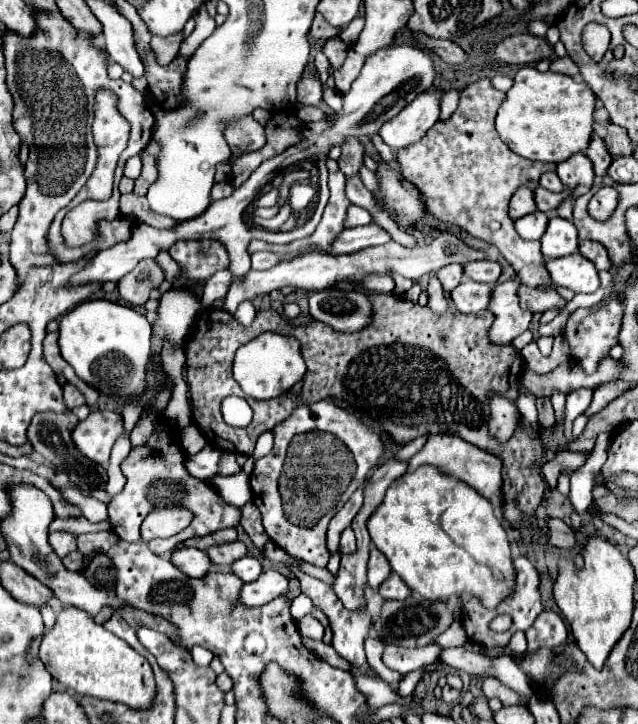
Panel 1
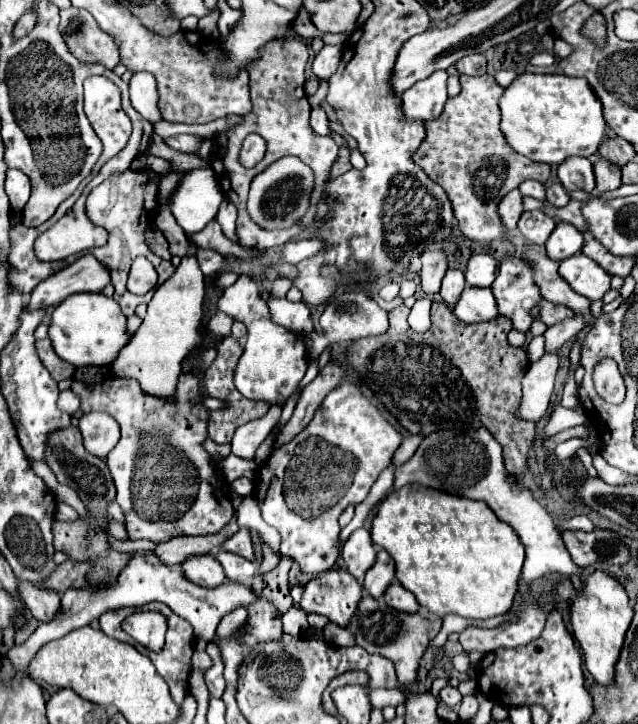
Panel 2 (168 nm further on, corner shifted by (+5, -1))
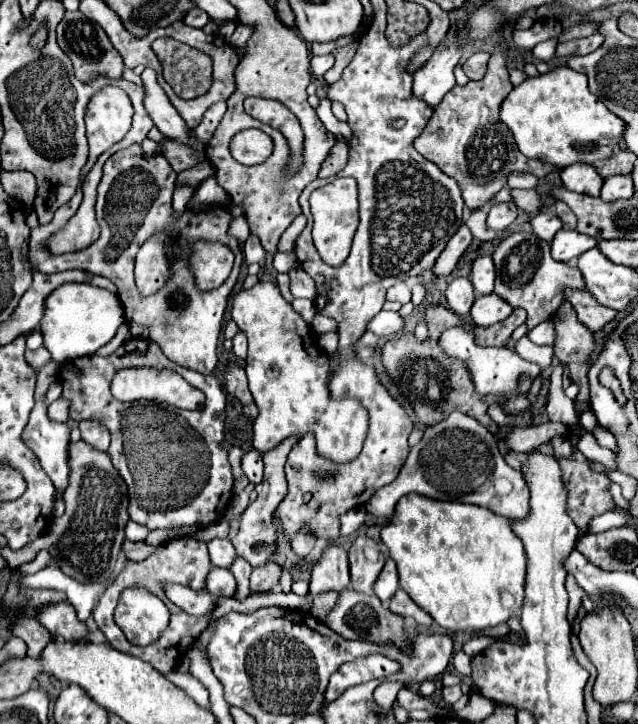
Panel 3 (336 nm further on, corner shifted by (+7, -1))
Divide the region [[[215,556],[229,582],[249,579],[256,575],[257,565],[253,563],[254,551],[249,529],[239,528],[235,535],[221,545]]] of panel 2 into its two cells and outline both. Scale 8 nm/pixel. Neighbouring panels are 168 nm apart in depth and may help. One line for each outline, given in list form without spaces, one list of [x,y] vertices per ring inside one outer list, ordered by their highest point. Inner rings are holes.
[[[239,528],[239,531],[232,537],[229,537],[220,550],[228,553],[236,553],[249,561],[254,561],[254,551],[250,536],[250,530],[246,528]]]
[[[218,550],[215,556],[221,567],[223,567],[224,575],[229,582],[236,582],[239,579],[249,579],[249,577],[256,575],[257,565],[252,561],[240,557],[236,553]]]

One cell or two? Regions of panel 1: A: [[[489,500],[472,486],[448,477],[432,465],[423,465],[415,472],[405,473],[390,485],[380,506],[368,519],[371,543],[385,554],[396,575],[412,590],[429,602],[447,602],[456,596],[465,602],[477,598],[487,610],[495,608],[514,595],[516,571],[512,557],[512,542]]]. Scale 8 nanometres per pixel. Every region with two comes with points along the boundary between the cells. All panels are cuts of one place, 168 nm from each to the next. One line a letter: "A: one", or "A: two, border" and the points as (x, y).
A: one

